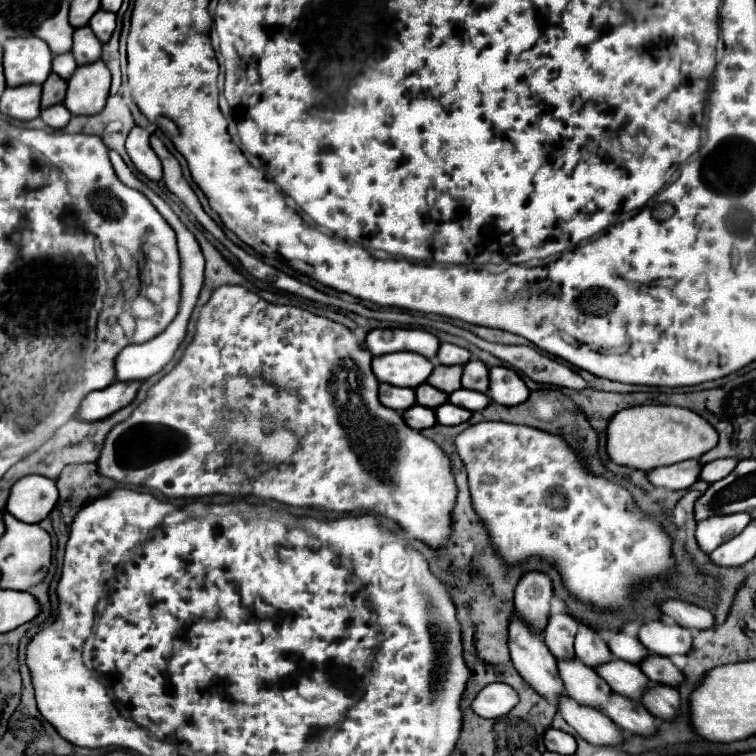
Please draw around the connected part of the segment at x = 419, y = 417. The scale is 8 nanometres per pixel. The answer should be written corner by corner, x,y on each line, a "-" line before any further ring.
414,404
412,408
408,408
404,412
404,420
410,428
424,430
424,428
430,428
430,426
436,424
436,414
430,408
422,408
420,404

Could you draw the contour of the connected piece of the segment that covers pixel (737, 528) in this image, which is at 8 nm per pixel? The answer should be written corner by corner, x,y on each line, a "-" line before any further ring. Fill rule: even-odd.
738,512
730,516
710,516
706,520
700,520
696,528
698,546
710,554
714,548
718,548
718,544
740,534
742,528
750,524
750,520
752,520
750,512

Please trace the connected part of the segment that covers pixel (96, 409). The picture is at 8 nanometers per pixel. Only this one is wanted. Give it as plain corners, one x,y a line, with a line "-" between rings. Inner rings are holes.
114,382
110,384
110,388
98,390
98,392
90,392
82,404
80,410
76,412
78,420
86,420
86,422
94,422
94,420
102,420
106,416
112,416
114,412
118,412
120,408
128,406
138,390
140,382

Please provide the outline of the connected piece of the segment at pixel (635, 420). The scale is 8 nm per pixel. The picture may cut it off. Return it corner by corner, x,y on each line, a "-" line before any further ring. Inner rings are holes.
632,406
618,412
608,424
608,454
616,464
654,470
682,460
700,458
718,444
716,428
696,412
680,406

